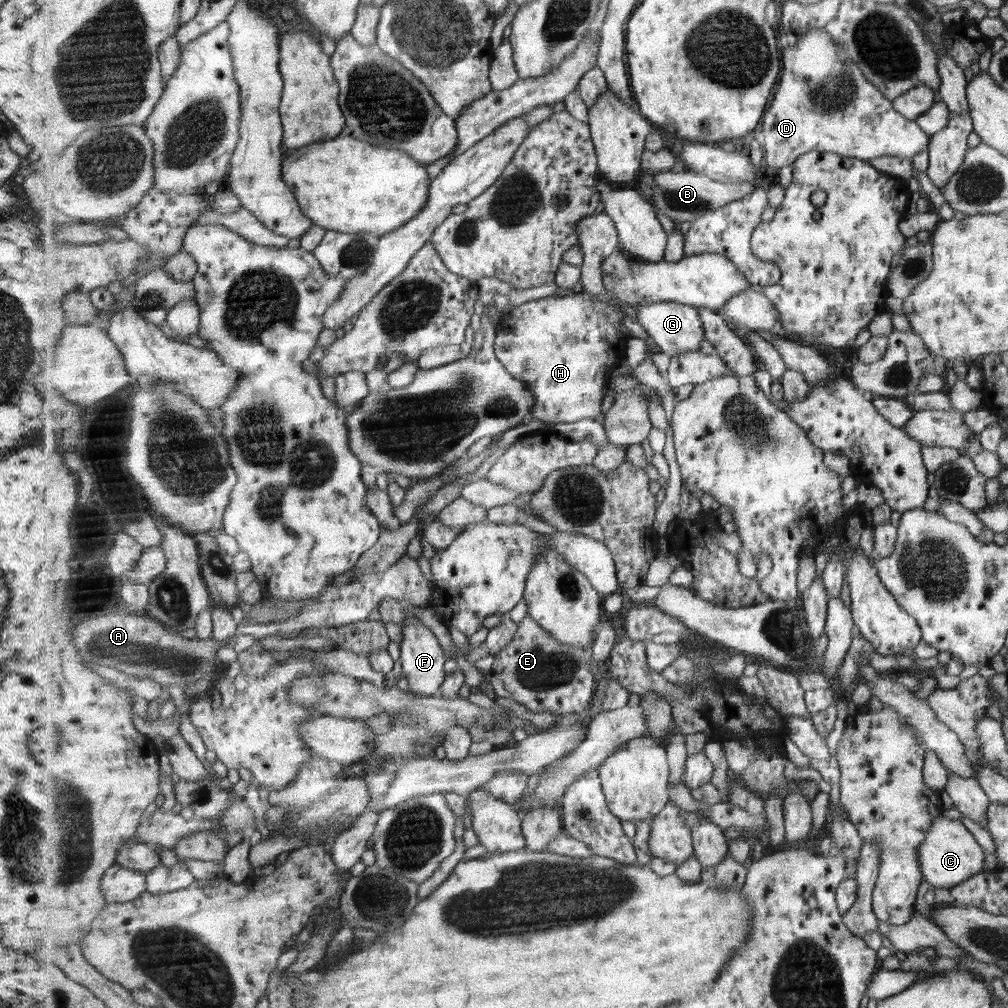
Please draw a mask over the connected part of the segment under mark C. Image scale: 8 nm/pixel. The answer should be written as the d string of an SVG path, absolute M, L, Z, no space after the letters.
M943 816L935 817L917 853L919 853L919 868L922 869L923 880L937 888L954 887L984 870L984 850L975 842L960 820L950 820Z

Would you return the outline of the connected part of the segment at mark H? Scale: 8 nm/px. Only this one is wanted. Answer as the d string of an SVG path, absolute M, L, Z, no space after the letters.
M705 253L685 256L681 261L672 263L667 260L649 263L632 259L631 277L617 277L617 284L606 290L606 300L593 293L581 291L559 292L548 298L533 300L513 309L499 322L494 350L498 360L515 378L527 383L535 394L533 418L545 424L574 423L585 418L598 419L603 410L603 398L607 392L611 370L625 359L629 337L624 332L623 318L628 311L637 310L640 305L659 302L675 302L696 307L720 310L733 296L751 288L747 276L723 254Z

